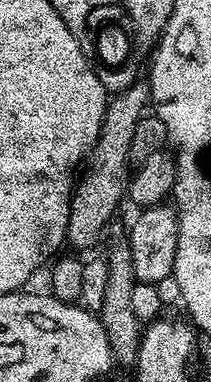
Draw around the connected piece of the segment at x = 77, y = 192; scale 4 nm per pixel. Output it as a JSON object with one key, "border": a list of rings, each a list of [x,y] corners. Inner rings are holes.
{"border":[[[133,81],[126,90],[115,92],[109,98],[98,141],[92,146],[86,166],[72,188],[66,240],[69,248],[77,247],[72,249],[80,253],[90,250],[103,237],[104,226],[111,221],[120,198],[125,198],[130,180],[128,167],[130,168],[130,145],[134,145],[134,129],[138,129],[138,121],[146,114],[147,107],[144,106],[149,106],[149,103],[150,90],[144,81]]]}

